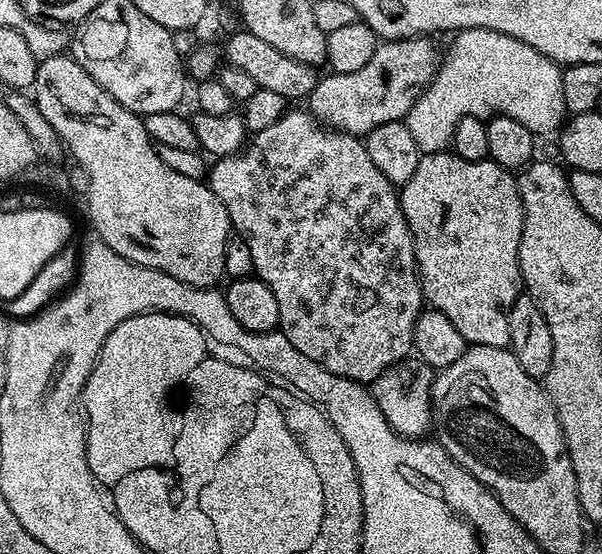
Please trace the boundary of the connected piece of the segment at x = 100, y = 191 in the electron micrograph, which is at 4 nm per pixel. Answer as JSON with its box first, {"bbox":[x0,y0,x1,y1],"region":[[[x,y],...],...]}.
{"bbox":[32,53,232,287],"region":[[[69,53],[39,61],[32,97],[40,112],[44,112],[44,120],[57,132],[61,145],[70,149],[73,161],[91,174],[91,188],[84,203],[90,209],[90,222],[98,233],[95,235],[108,244],[108,248],[136,264],[176,276],[176,280],[184,284],[213,287],[223,281],[226,273],[224,248],[232,237],[230,217],[224,204],[220,204],[205,181],[188,180],[188,176],[172,172],[172,168],[160,160],[155,143],[146,131],[146,123],[139,115],[112,100]]]}

